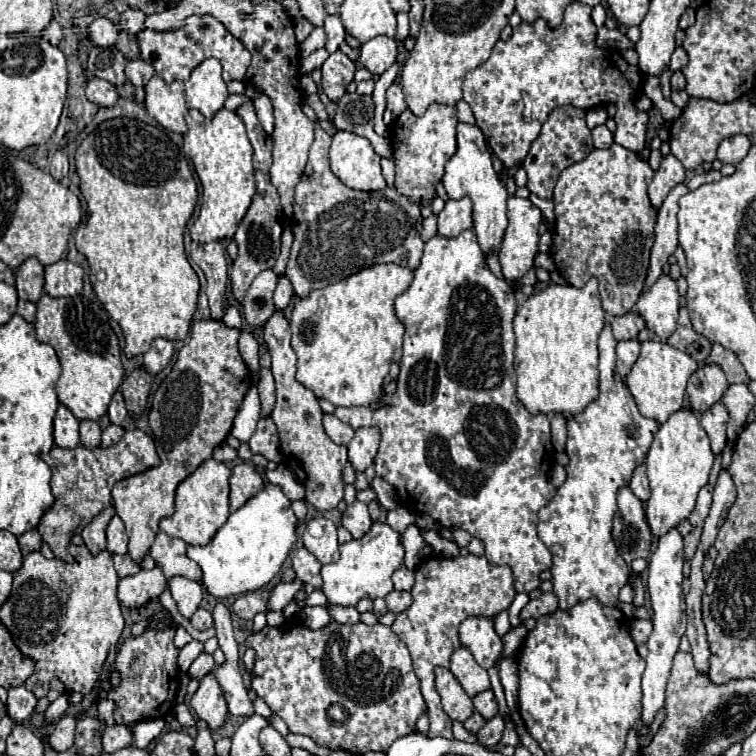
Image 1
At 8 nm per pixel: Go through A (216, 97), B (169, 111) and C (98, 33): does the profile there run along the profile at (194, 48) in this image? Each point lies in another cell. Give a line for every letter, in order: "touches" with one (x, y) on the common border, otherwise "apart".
A: touches (203, 61)
B: touches (167, 81)
C: apart

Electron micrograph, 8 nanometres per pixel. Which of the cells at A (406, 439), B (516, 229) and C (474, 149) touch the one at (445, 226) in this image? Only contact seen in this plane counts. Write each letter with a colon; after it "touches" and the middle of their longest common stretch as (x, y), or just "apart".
A: touches (455, 235)
B: apart
C: touches (472, 206)

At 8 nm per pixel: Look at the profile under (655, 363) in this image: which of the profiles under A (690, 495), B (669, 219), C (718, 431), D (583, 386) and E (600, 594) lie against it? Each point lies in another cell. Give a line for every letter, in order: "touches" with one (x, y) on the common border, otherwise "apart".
A: touches (672, 414)
B: apart
C: apart
D: apart
E: touches (637, 407)

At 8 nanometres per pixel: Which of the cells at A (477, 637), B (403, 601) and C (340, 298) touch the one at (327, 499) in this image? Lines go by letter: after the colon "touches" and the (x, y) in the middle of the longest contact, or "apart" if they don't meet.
A: apart
B: apart
C: touches (296, 360)

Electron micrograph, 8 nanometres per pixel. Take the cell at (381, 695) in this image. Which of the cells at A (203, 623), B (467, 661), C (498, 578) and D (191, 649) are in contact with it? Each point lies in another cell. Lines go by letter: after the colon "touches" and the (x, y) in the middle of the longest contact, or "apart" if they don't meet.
A: apart
B: apart
C: touches (411, 666)
D: apart

